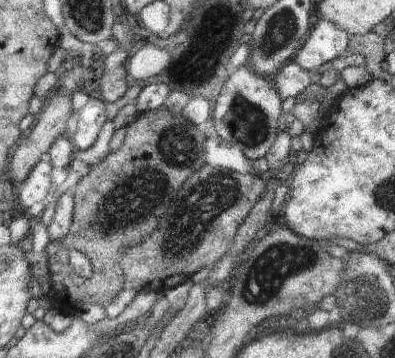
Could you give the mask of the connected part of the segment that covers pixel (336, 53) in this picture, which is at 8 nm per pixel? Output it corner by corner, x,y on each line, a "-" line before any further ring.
323,17
316,18
309,37
294,55
294,61
303,69
314,73
327,61
338,62
344,57
349,34

